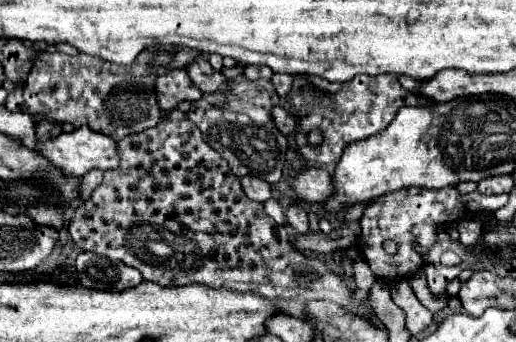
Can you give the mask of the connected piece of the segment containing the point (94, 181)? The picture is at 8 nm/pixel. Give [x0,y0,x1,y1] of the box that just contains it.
[80,169,104,201]

